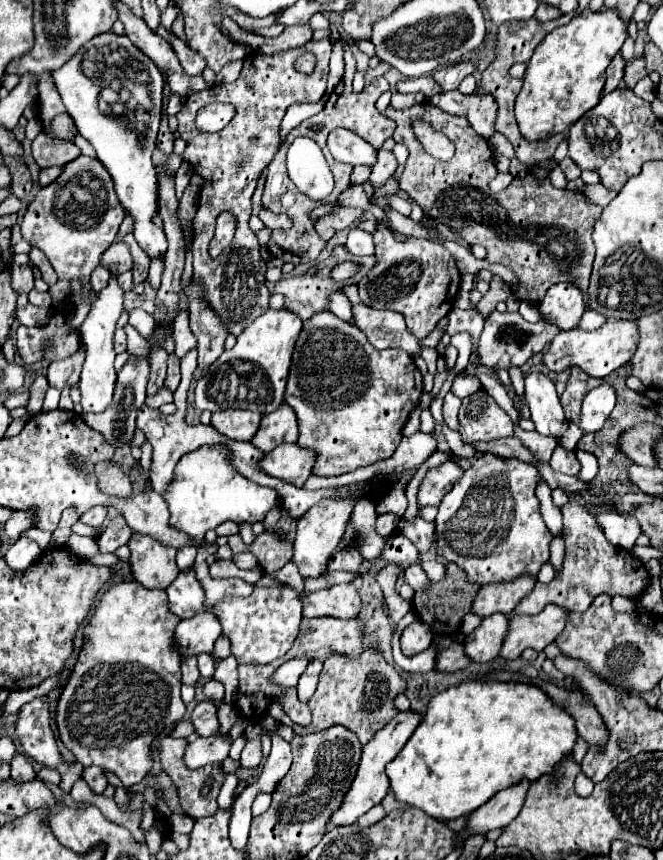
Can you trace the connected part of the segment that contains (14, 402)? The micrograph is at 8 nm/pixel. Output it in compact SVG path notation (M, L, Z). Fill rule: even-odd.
M27 391L22 393L15 392L11 395L8 395L6 398L4 405L11 411L18 407L25 407L28 403L29 394Z

